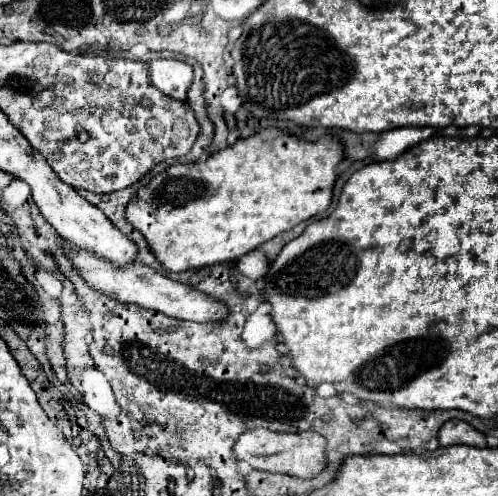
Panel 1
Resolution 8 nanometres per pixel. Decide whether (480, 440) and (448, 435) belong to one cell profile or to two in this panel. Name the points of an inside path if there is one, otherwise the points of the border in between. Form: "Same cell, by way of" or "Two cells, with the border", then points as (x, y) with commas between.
Same cell, by way of (464, 436)

